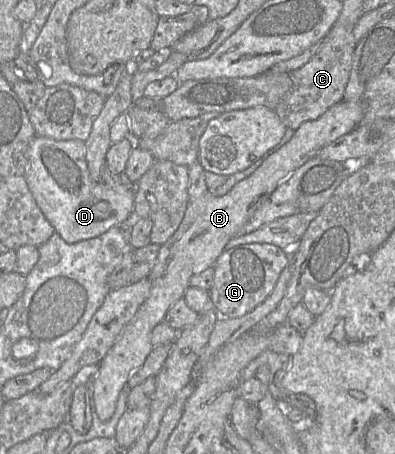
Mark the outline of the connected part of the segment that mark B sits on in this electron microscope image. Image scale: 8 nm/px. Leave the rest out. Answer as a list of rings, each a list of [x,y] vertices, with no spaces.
[[[342,100],[330,107],[321,117],[306,121],[295,130],[292,138],[268,156],[247,178],[239,181],[225,195],[212,194],[205,181],[205,170],[199,161],[189,167],[187,186],[188,203],[183,220],[173,236],[161,247],[149,278],[151,290],[133,319],[124,328],[117,341],[99,364],[99,373],[92,381],[92,411],[103,422],[114,414],[120,392],[127,387],[129,377],[146,361],[153,346],[153,328],[164,321],[170,307],[183,298],[193,275],[214,267],[227,243],[240,235],[241,229],[251,220],[261,201],[296,169],[337,138],[352,132],[361,122],[364,108],[357,102]]]

